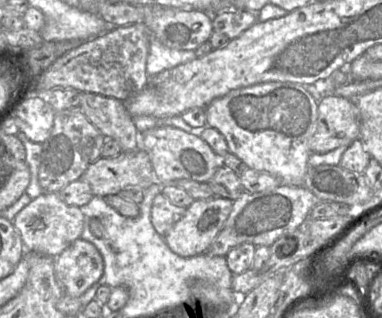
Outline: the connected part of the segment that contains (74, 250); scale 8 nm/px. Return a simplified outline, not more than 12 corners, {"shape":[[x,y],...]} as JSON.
{"shape":[[75,240],[54,257],[65,295],[80,298],[104,272],[100,252]]}

